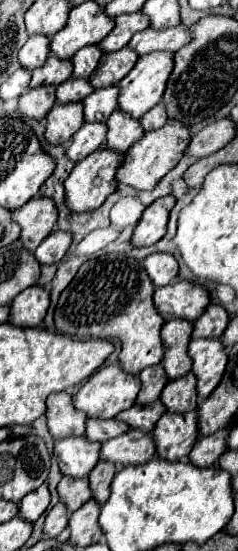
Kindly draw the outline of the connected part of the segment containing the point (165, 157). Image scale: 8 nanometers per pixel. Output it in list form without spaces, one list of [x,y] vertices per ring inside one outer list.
[[[169,120],[163,128],[147,132],[141,140],[137,140],[129,148],[125,162],[121,164],[121,168],[117,172],[117,180],[121,184],[129,184],[129,186],[133,186],[137,190],[151,190],[171,168],[177,166],[177,162],[185,154],[185,148],[189,146],[189,142],[191,142],[189,126],[185,126],[183,122]]]

